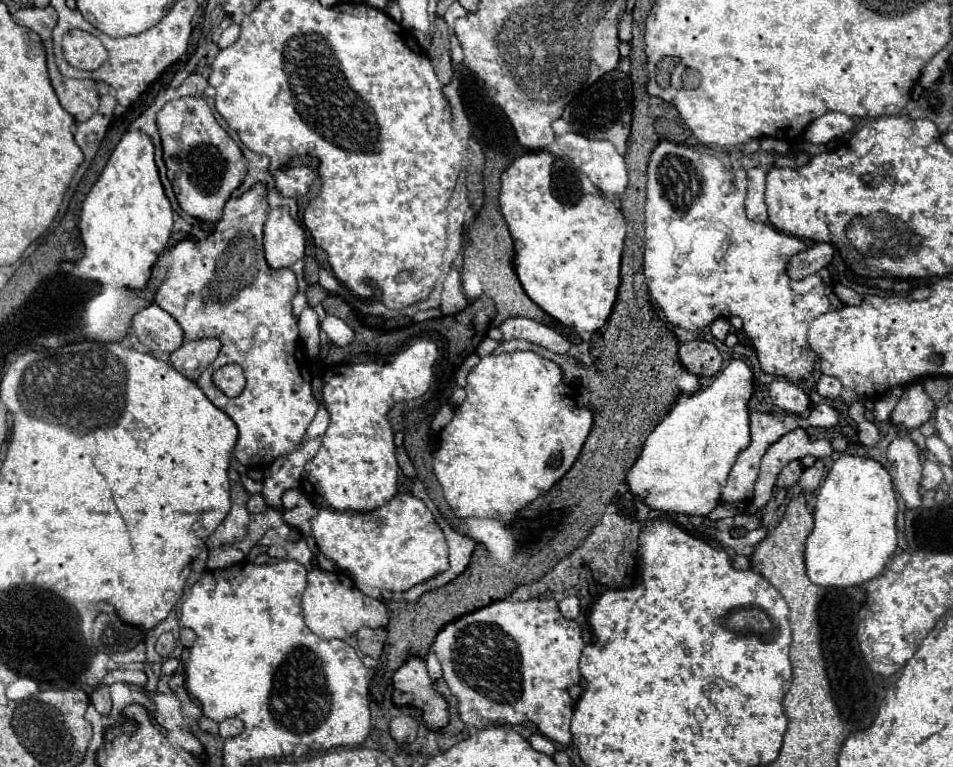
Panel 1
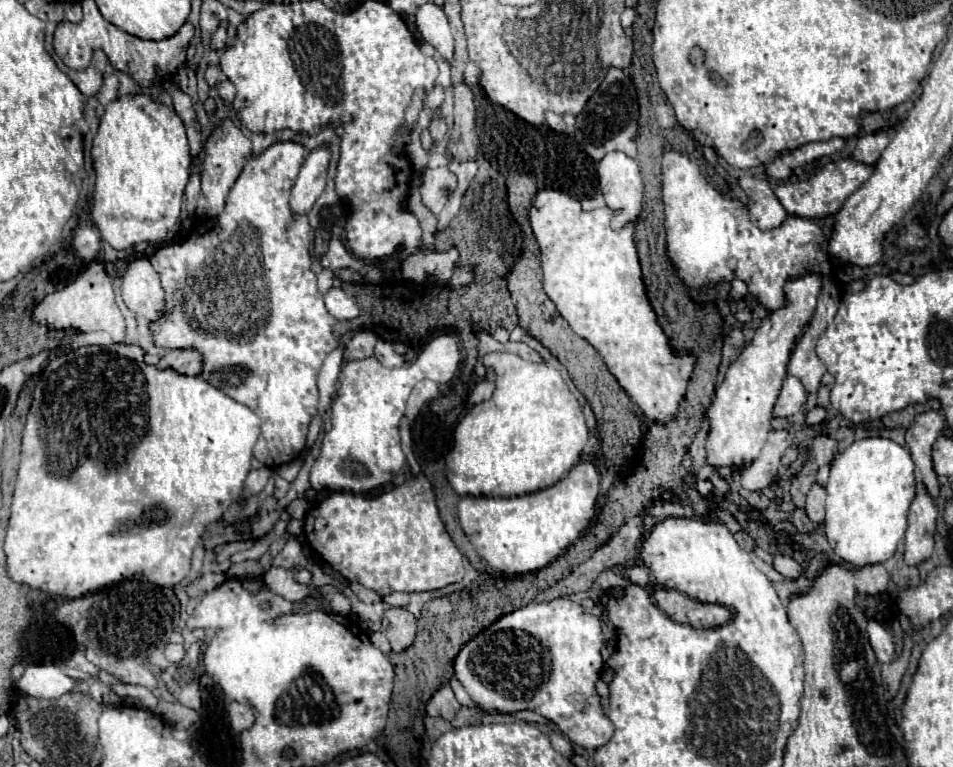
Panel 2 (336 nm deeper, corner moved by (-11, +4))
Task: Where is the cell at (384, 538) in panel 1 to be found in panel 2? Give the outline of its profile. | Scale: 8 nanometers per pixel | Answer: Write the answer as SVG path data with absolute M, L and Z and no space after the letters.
M412 481L412 483L406 483L402 487L394 487L390 491L384 491L380 495L374 495L374 497L366 497L366 495L352 495L352 493L332 493L330 497L326 497L322 503L316 505L316 513L318 513L318 519L314 523L314 529L312 529L312 523L308 521L308 529L306 529L306 539L310 541L310 545L336 569L340 571L346 579L350 581L358 581L360 585L368 587L368 589L374 589L378 595L384 595L388 591L406 591L406 593L412 593L412 591L432 591L432 589L442 589L450 583L458 583L462 581L464 577L464 557L462 553L456 549L456 545L452 543L440 515L438 515L438 507L436 507L436 501L434 501L434 491L430 487L430 483L426 481Z

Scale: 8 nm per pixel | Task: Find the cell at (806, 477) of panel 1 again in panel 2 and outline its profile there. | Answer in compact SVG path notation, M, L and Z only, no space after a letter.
M814 483L806 497L806 515L810 517L812 523L824 521L824 501L826 501L826 489Z

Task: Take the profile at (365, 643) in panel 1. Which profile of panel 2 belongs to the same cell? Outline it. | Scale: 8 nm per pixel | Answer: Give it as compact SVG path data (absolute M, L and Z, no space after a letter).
M390 607L382 615L382 633L388 637L392 651L404 651L416 635L416 617L404 607Z

